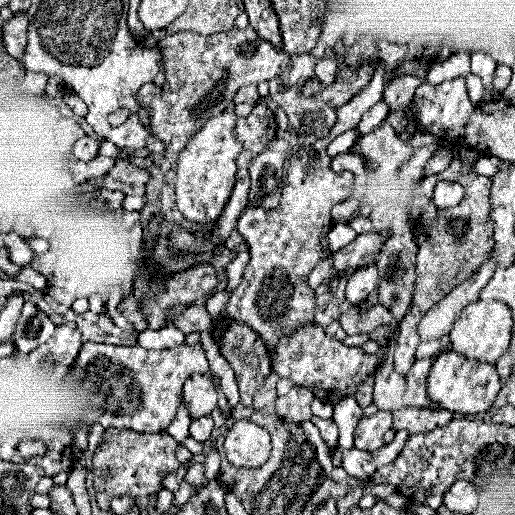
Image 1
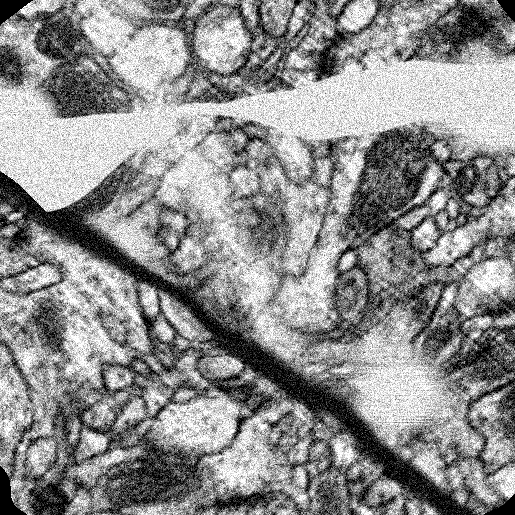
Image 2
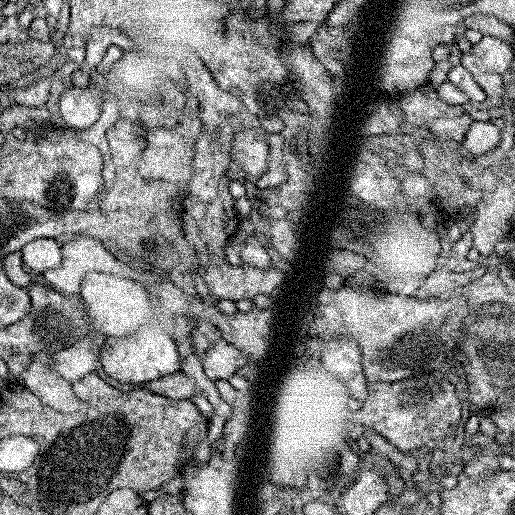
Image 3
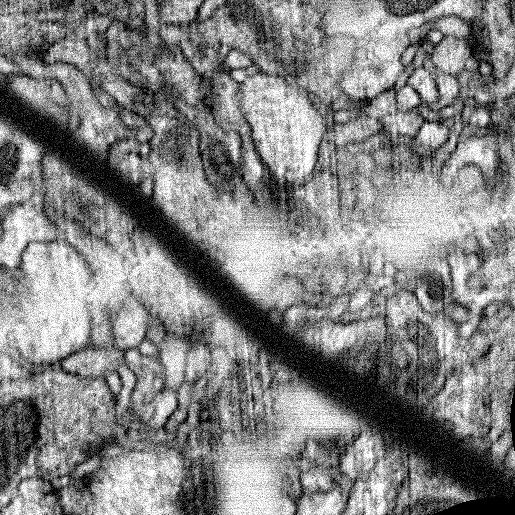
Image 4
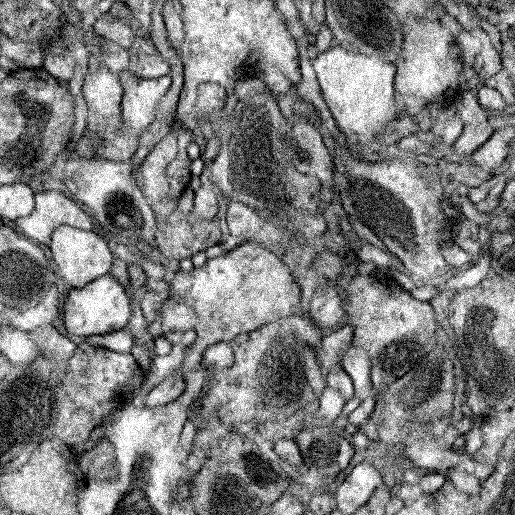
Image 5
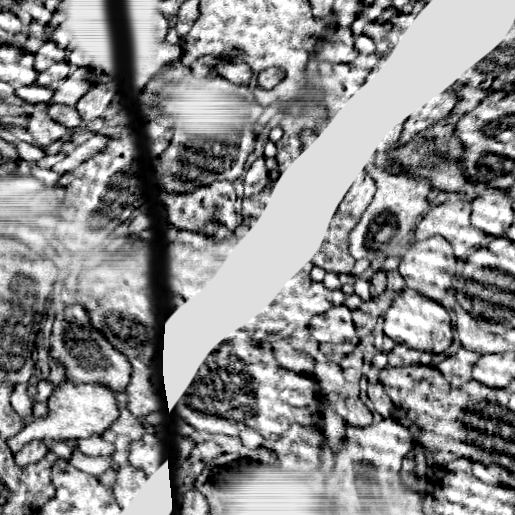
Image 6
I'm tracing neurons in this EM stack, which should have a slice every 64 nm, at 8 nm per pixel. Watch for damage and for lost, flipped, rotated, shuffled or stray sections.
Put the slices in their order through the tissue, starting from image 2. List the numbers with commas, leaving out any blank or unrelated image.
2, 6, 5, 3, 4, 1

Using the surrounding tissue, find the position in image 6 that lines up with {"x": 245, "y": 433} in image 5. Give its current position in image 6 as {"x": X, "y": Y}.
{"x": 253, "y": 441}

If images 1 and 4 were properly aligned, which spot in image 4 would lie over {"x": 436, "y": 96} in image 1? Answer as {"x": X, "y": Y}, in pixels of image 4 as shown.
{"x": 36, "y": 90}

